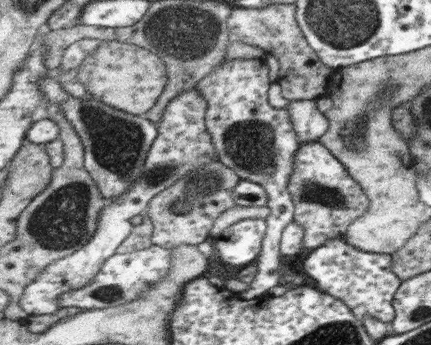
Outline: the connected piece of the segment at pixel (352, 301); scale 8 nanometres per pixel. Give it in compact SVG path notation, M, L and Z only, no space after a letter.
M338 237L334 241L320 245L320 249L312 249L304 259L304 271L318 291L344 301L344 305L350 309L354 317L370 315L382 323L388 321L392 323L394 321L392 299L402 281L392 273L390 259L392 259L390 255L358 251L356 247L348 245L344 237Z

